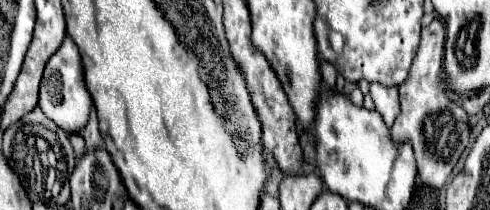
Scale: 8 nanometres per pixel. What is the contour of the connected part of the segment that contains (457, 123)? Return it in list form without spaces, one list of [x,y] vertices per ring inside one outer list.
[[[435,16],[435,20],[423,28],[419,52],[413,60],[411,72],[399,86],[401,114],[391,126],[391,138],[395,142],[409,142],[413,146],[419,182],[435,190],[447,182],[469,142],[467,114],[459,102],[451,98],[449,90],[445,90],[445,84],[441,82],[441,78],[445,78],[441,58],[445,58],[445,24]]]

